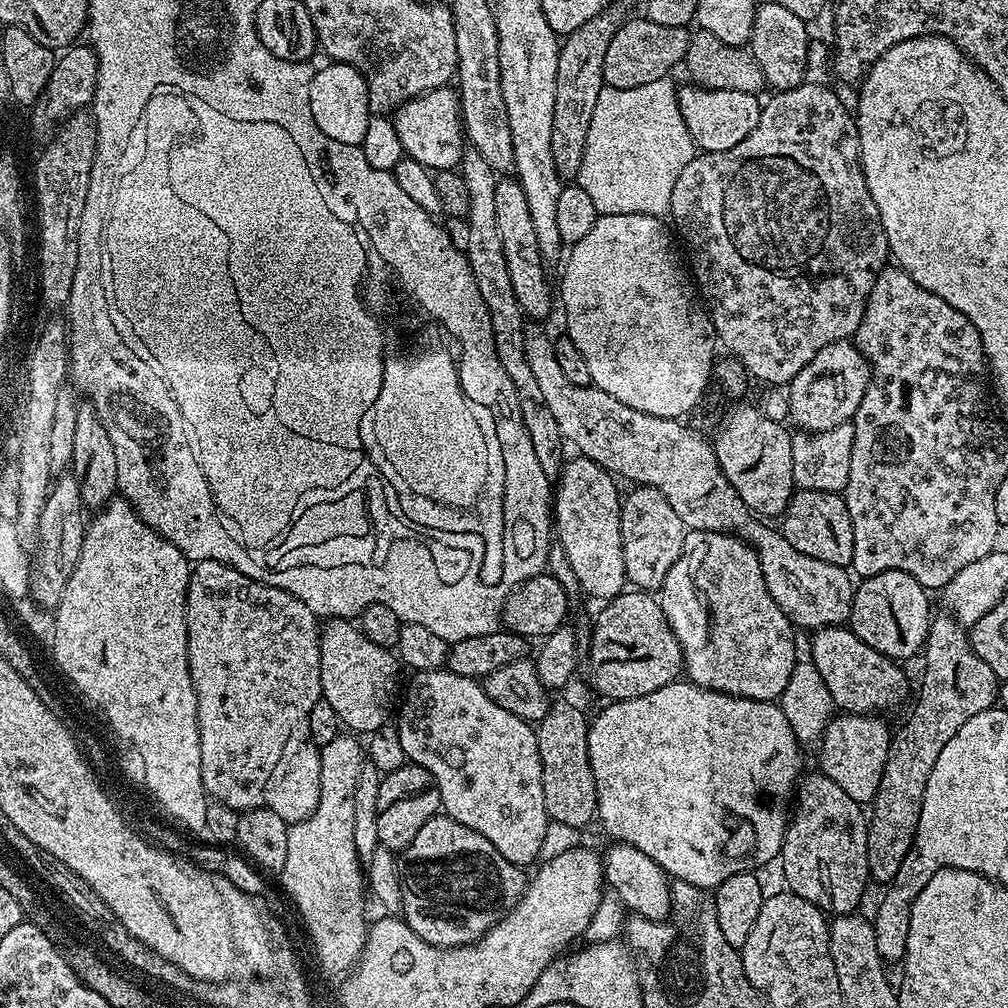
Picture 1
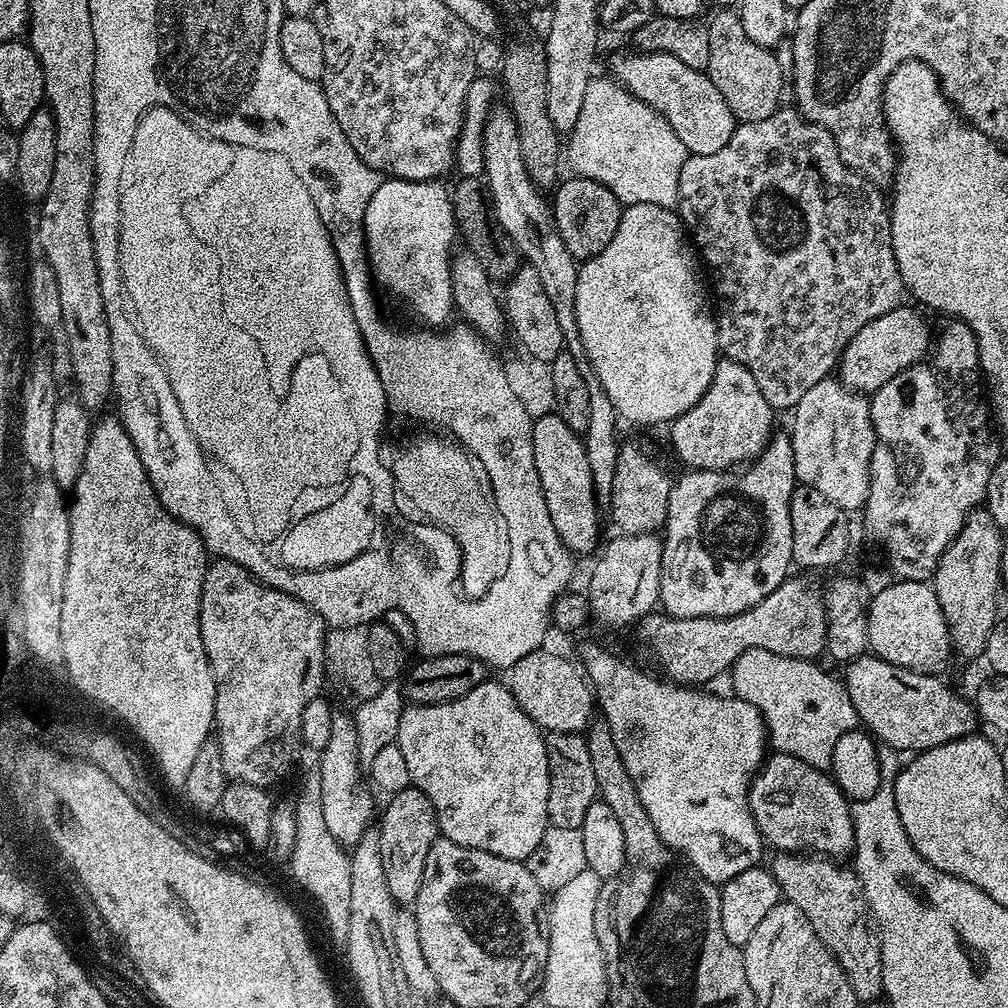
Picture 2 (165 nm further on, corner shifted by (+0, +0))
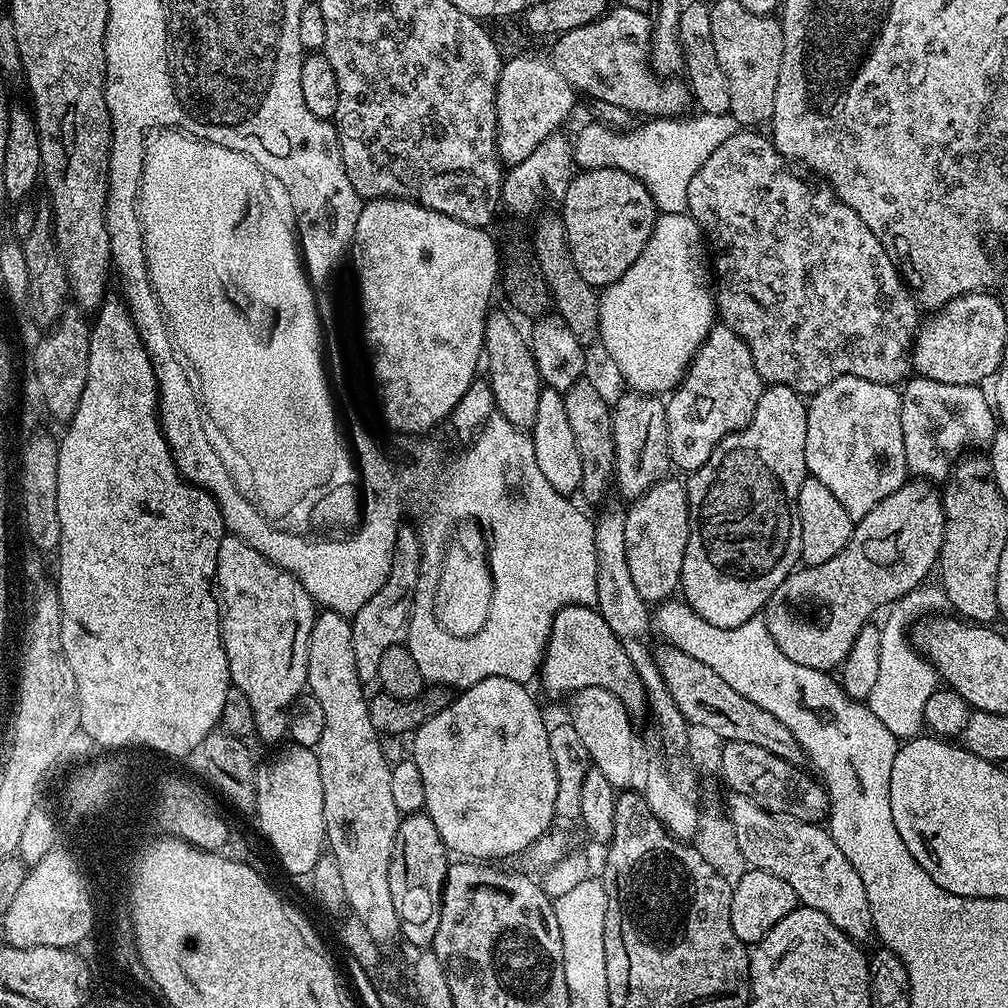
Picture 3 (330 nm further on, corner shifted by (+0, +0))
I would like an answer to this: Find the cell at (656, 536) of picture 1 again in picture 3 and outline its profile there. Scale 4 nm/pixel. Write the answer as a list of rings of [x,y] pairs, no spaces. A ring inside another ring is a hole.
[[[631,390],[625,391],[625,396],[621,398],[617,404],[612,408],[612,433],[614,434],[614,458],[616,459],[616,466],[614,469],[614,488],[615,491],[620,491],[621,497],[635,498],[646,494],[646,490],[650,490],[658,481],[665,479],[669,475],[670,461],[668,459],[668,431],[666,430],[666,404],[659,395],[645,394],[643,392],[634,392]]]

